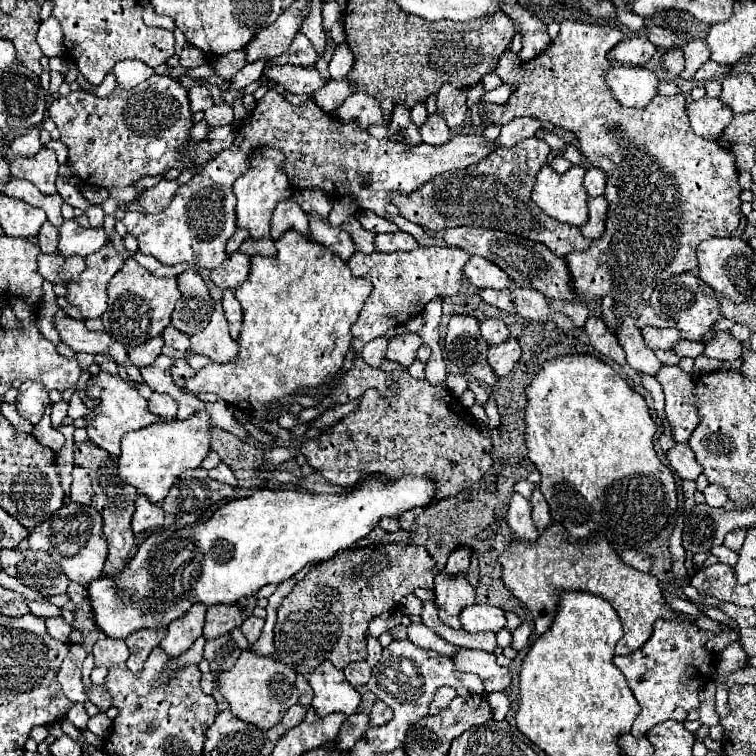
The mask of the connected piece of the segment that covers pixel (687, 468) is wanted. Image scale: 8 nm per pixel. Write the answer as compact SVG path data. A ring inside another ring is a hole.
M674 444L672 450L668 450L666 454L670 466L678 472L680 478L688 478L688 480L696 480L702 474L702 466L696 462L694 452L690 450L688 444Z

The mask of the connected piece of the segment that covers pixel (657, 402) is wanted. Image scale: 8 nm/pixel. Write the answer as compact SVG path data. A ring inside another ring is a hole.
M640 372L640 377L642 378L642 385L646 388L654 399L654 409L657 412L659 419L662 421L662 426L664 426L664 406L665 399L664 393L660 383L653 376L648 376Z

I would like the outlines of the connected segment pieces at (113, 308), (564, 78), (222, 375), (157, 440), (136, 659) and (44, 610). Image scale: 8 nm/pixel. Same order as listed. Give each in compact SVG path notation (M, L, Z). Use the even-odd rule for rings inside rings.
M128 258L122 270L116 272L108 284L108 310L102 314L104 330L126 348L144 344L170 324L170 316L180 294L178 278L156 278L146 268L136 264L134 258Z
M562 20L560 22L560 36L540 54L536 56L534 60L530 62L520 62L520 58L516 54L512 54L510 50L506 50L496 66L496 74L502 78L504 84L512 84L516 90L512 92L510 100L504 104L504 106L498 106L498 104L486 104L486 114L488 118L494 122L494 124L506 124L518 116L530 116L530 118L536 118L536 120L548 120L552 122L554 126L562 126L570 132L576 134L578 142L580 142L580 152L582 156L590 162L592 168L602 168L606 172L606 200L608 200L608 218L606 218L606 230L604 234L594 240L590 244L590 248L582 250L582 252L570 252L566 256L566 262L568 262L568 268L570 268L570 274L572 274L572 280L574 280L574 288L578 292L578 296L582 294L582 298L586 300L596 300L596 298L602 298L606 294L612 294L614 300L622 300L626 302L630 308L634 308L638 304L640 298L648 298L648 296L638 296L638 294L646 294L650 292L656 284L660 284L662 280L670 278L670 276L676 276L676 274L682 274L682 272L690 272L690 270L696 270L698 268L698 260L696 260L696 248L700 242L712 238L712 236L730 236L738 224L740 224L740 218L742 218L742 212L740 212L740 184L738 184L738 170L736 170L736 158L730 150L722 148L716 140L706 140L702 136L696 136L694 130L690 128L688 124L688 116L686 116L686 96L684 94L674 94L674 96L656 96L646 108L626 108L622 106L620 102L616 102L610 94L610 88L606 86L604 82L604 70L606 70L606 54L608 50L618 44L622 40L622 30L618 26L600 26L600 24L588 24L588 22L580 22L580 20Z
M288 230L276 242L276 248L278 254L274 258L252 256L250 276L234 290L234 296L244 310L244 324L238 338L240 352L236 360L230 364L212 362L204 366L186 382L188 392L214 392L234 408L258 412L268 410L272 402L294 394L296 388L314 388L338 378L344 364L344 354L348 352L352 340L350 328L356 322L368 294L372 292L372 284L370 280L354 278L344 260L336 258L330 250L324 246L320 248L320 244L316 244L312 238L304 238L298 232Z
M198 412L188 420L156 422L138 432L130 432L122 438L122 454L118 458L118 476L124 484L134 486L152 504L160 504L174 480L188 468L198 468L210 452L210 424L208 414Z
M142 628L138 632L132 632L124 642L130 650L130 658L126 662L126 666L132 670L132 672L138 672L142 668L142 664L146 662L150 650L154 646L158 646L162 642L162 638L166 636L166 628L156 628L156 630L150 630L150 628Z
M28 602L32 608L32 614L40 616L40 618L48 618L48 616L60 616L62 608L54 606L54 604L40 604L40 602Z

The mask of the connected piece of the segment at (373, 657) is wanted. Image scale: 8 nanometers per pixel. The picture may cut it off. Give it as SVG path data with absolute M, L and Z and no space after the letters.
M366 636L366 644L368 644L368 664L374 668L374 664L378 664L378 660L380 660L380 652L382 652L382 646L380 646L380 642L376 640L376 638L372 638L372 636Z

